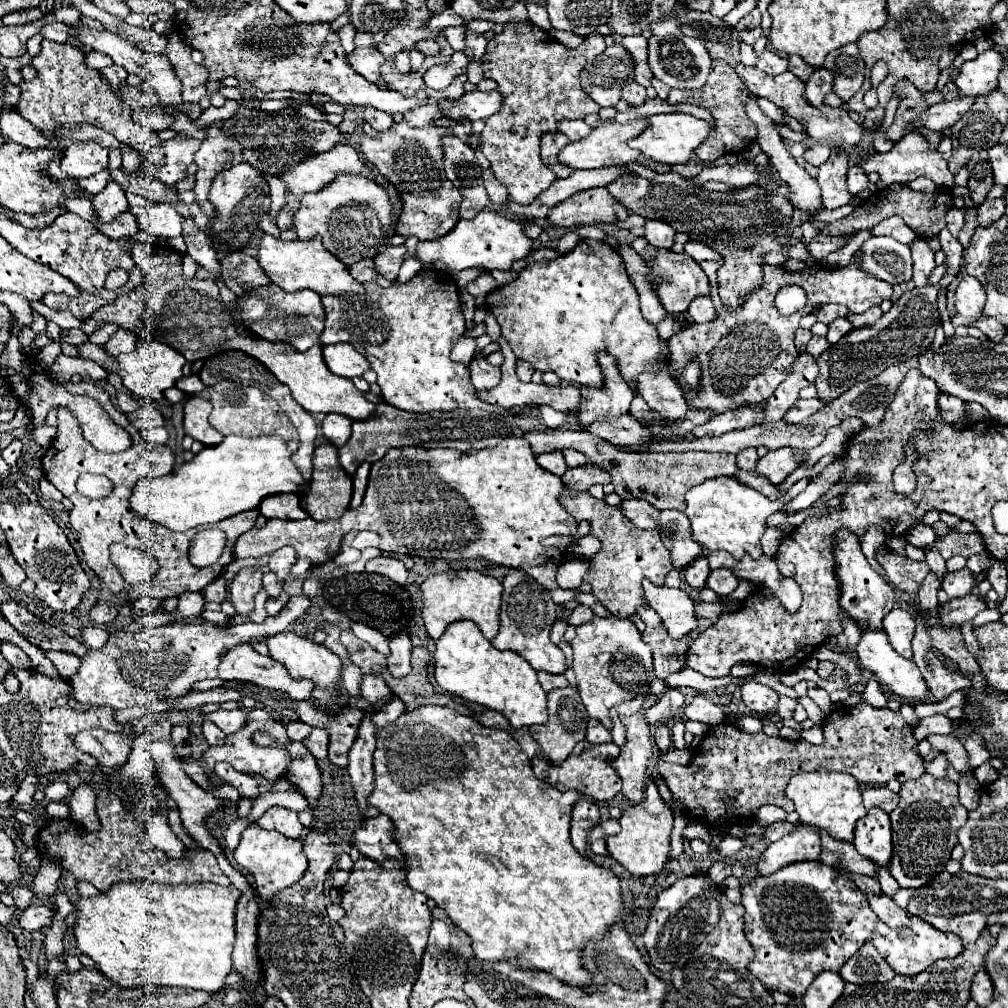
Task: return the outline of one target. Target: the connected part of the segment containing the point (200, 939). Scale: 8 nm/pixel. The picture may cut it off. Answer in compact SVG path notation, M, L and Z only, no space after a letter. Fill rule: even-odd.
M150 881L116 883L98 897L82 897L76 903L78 921L74 935L78 949L92 957L98 969L120 987L134 989L142 985L158 987L190 987L210 995L224 989L224 981L232 971L232 947L236 939L236 903L240 891L232 885L190 883L190 885L156 885Z

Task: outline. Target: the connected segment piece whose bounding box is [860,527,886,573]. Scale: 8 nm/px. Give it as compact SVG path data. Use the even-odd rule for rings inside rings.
M870 527L870 529L866 531L866 535L860 539L862 551L864 551L868 563L872 565L872 569L874 569L876 573L884 573L884 567L882 567L882 565L878 563L878 559L876 559L878 549L884 545L884 541L886 541L886 535L884 535L882 529L878 529L878 527Z

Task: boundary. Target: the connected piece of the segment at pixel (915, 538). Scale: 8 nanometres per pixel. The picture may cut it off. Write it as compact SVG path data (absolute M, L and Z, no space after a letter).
M924 523L914 525L914 527L910 529L910 533L906 535L906 541L908 541L910 545L914 545L914 547L920 547L920 549L922 549L924 545L930 545L934 539L936 539L934 529L932 529L930 525L924 525Z

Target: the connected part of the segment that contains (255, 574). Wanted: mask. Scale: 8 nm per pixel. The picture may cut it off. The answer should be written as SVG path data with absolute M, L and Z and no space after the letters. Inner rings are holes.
M258 567L242 569L236 579L230 583L230 601L236 609L236 615L248 617L254 611L254 595L262 589L262 573Z

